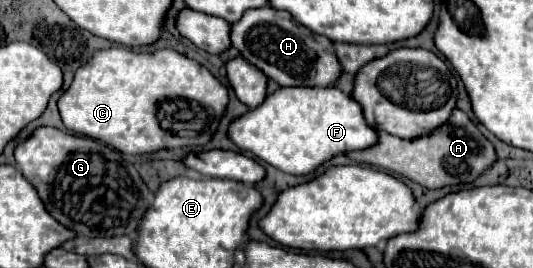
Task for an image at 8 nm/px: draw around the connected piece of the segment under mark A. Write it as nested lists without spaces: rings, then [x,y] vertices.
[[[455,109],[451,119],[443,127],[435,129],[433,135],[429,137],[407,141],[379,131],[379,139],[381,141],[375,147],[363,151],[351,151],[347,153],[347,157],[359,163],[369,163],[377,169],[393,171],[429,189],[441,189],[449,185],[469,185],[487,169],[491,169],[491,165],[497,161],[493,143],[477,129],[477,125],[469,119],[469,115],[459,109]]]

